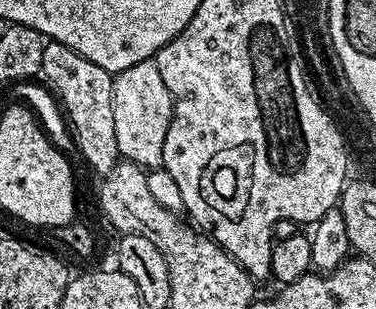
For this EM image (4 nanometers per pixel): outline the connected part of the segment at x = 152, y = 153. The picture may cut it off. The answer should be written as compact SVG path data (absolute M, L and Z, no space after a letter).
M157 60L141 61L114 77L112 119L116 119L116 143L119 158L146 171L159 168L164 155L164 135L168 135L174 117L174 97L164 87Z

